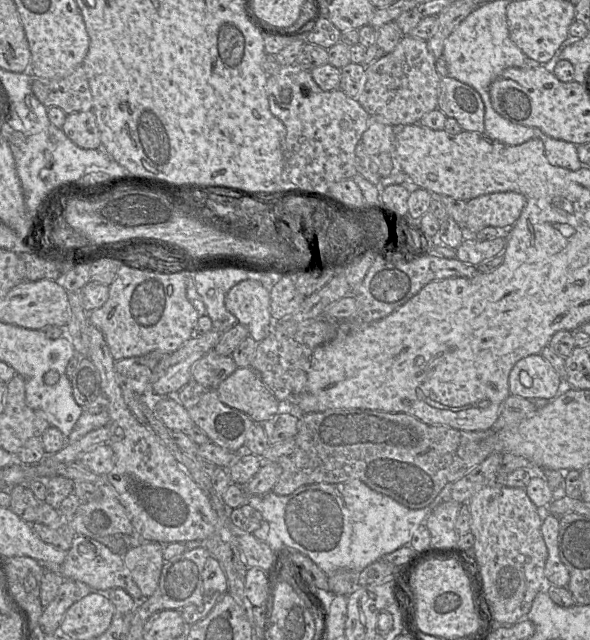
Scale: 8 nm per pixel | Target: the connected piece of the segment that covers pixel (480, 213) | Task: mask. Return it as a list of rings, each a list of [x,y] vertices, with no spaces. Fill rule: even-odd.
[[[495,192],[466,202],[467,221],[465,232],[474,236],[481,229],[492,226],[505,232],[520,217],[526,198],[517,192]]]

